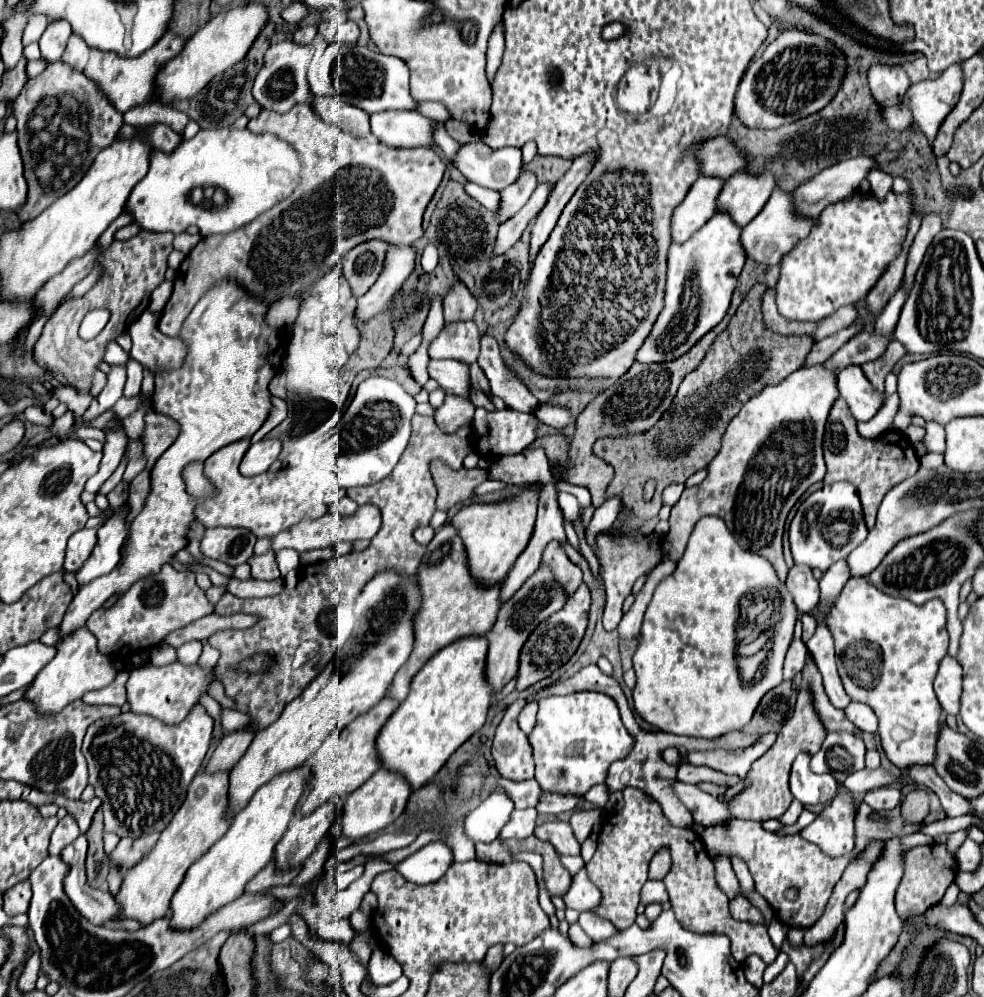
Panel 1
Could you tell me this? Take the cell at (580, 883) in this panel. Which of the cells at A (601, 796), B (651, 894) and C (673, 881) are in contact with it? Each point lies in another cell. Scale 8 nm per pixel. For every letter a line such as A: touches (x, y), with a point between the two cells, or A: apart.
A: apart
B: apart
C: touches (595, 886)

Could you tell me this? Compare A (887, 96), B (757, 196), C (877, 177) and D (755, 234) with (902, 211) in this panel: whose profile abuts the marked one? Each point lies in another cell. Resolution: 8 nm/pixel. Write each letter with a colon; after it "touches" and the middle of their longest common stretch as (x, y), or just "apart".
A: apart
B: apart
C: touches (875, 194)
D: touches (796, 242)

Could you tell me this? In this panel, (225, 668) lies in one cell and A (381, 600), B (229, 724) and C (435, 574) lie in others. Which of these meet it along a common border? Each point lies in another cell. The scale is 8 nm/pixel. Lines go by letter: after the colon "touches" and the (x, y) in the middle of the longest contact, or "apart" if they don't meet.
A: touches (359, 595)
B: touches (248, 719)
C: touches (420, 560)

